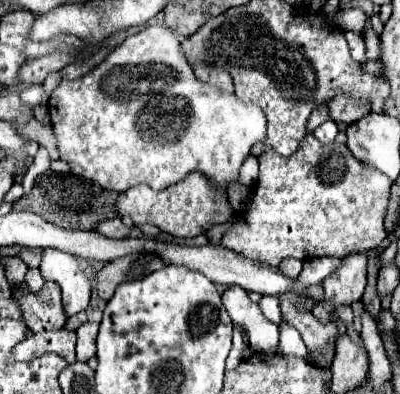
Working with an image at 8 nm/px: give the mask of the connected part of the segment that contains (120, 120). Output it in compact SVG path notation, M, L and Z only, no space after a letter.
M149 26L135 36L129 36L123 44L119 44L105 58L103 64L99 64L87 76L77 78L77 80L65 80L63 78L61 84L53 90L53 94L49 98L49 116L51 116L53 134L57 138L57 146L59 146L59 152L61 152L61 160L67 160L71 164L73 174L83 176L91 182L97 182L101 188L115 190L115 192L125 192L131 186L137 186L137 184L143 184L143 182L149 184L153 190L163 190L163 188L175 184L175 182L181 182L189 172L195 172L195 170L209 176L211 184L227 188L229 182L237 180L239 168L241 168L243 160L249 156L251 146L265 136L265 114L263 114L263 110L259 110L259 106L255 106L255 104L247 104L247 102L239 100L235 94L227 94L213 84L197 80L197 76L193 74L193 68L185 60L185 54L181 52L179 36L175 32L171 32L167 26Z

